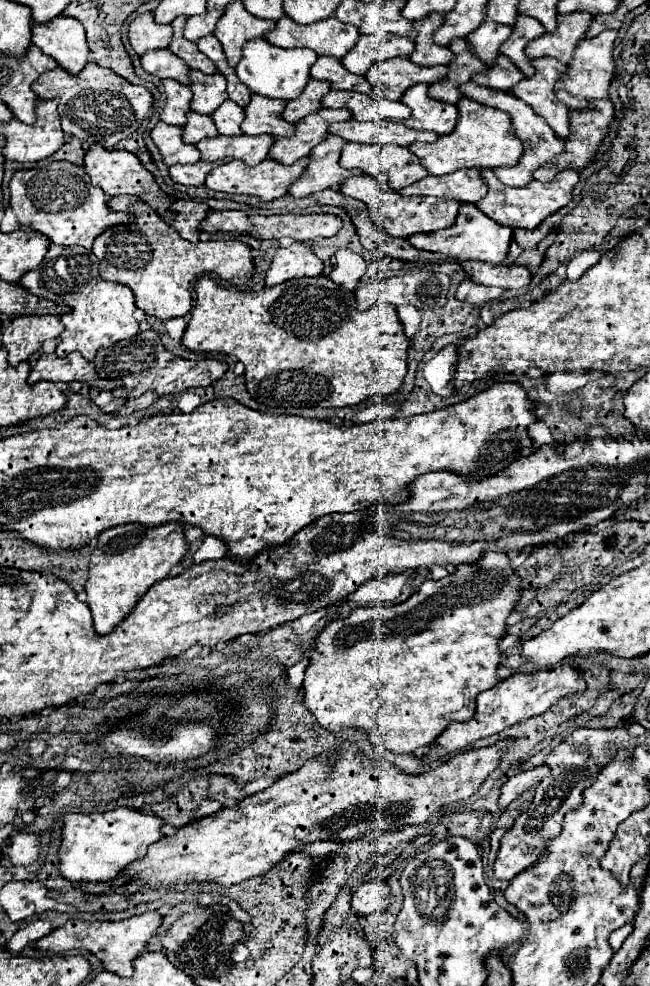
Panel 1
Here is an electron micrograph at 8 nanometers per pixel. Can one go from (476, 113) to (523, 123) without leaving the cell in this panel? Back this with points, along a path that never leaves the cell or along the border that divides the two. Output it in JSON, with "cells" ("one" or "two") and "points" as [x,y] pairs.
{"cells":"two","points":[[465,96],[475,99],[478,103],[488,105],[488,107],[495,107],[508,113],[512,118],[512,125],[516,135],[523,141],[524,151]]}

